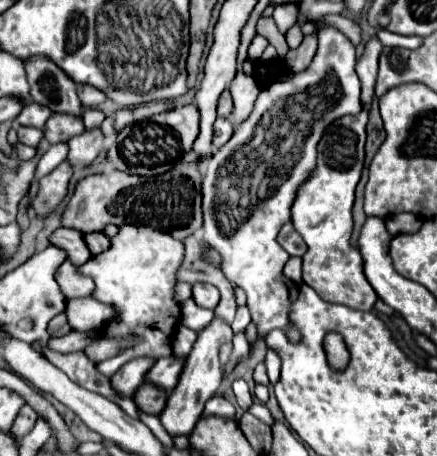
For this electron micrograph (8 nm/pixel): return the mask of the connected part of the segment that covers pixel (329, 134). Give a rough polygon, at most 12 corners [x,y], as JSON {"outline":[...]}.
{"outline":[[379,38],[357,60],[363,110],[335,120],[297,192],[302,280],[369,311],[377,294],[351,244],[353,194],[377,80]]}

